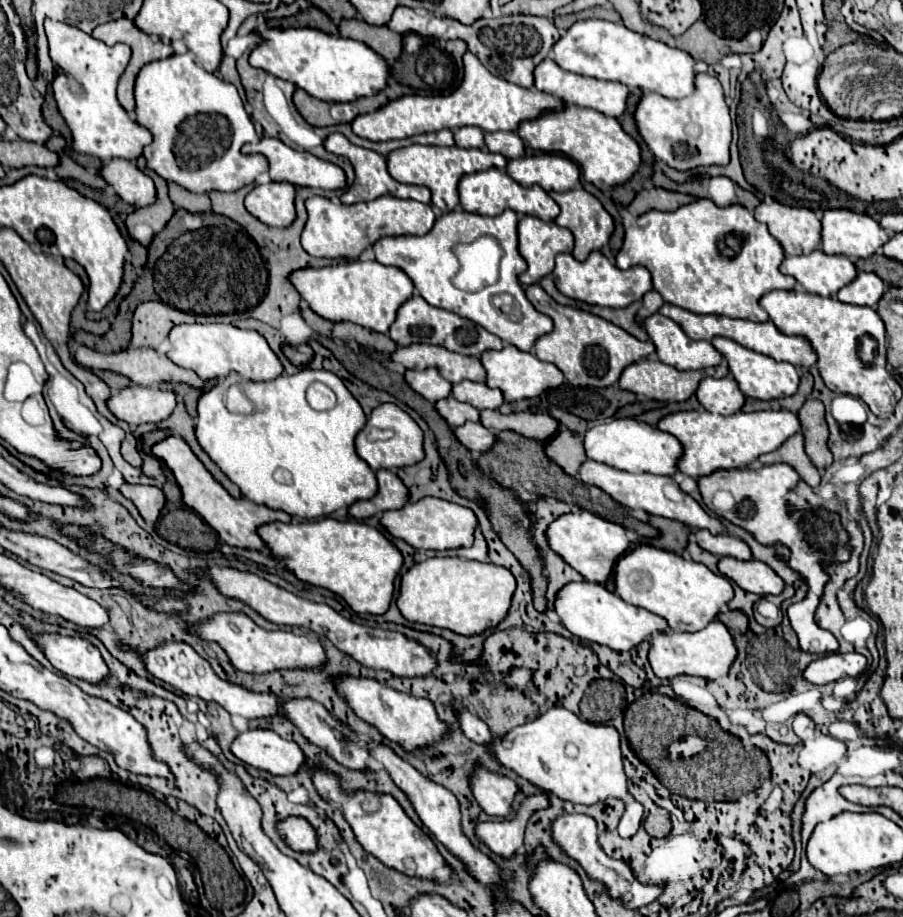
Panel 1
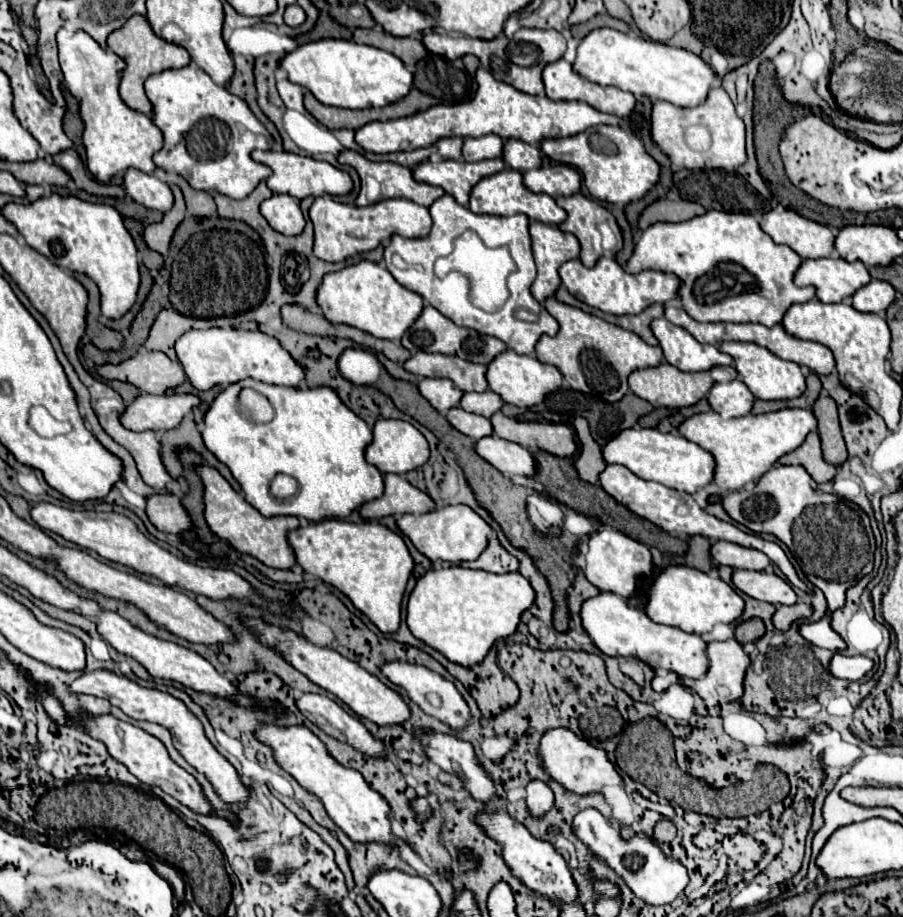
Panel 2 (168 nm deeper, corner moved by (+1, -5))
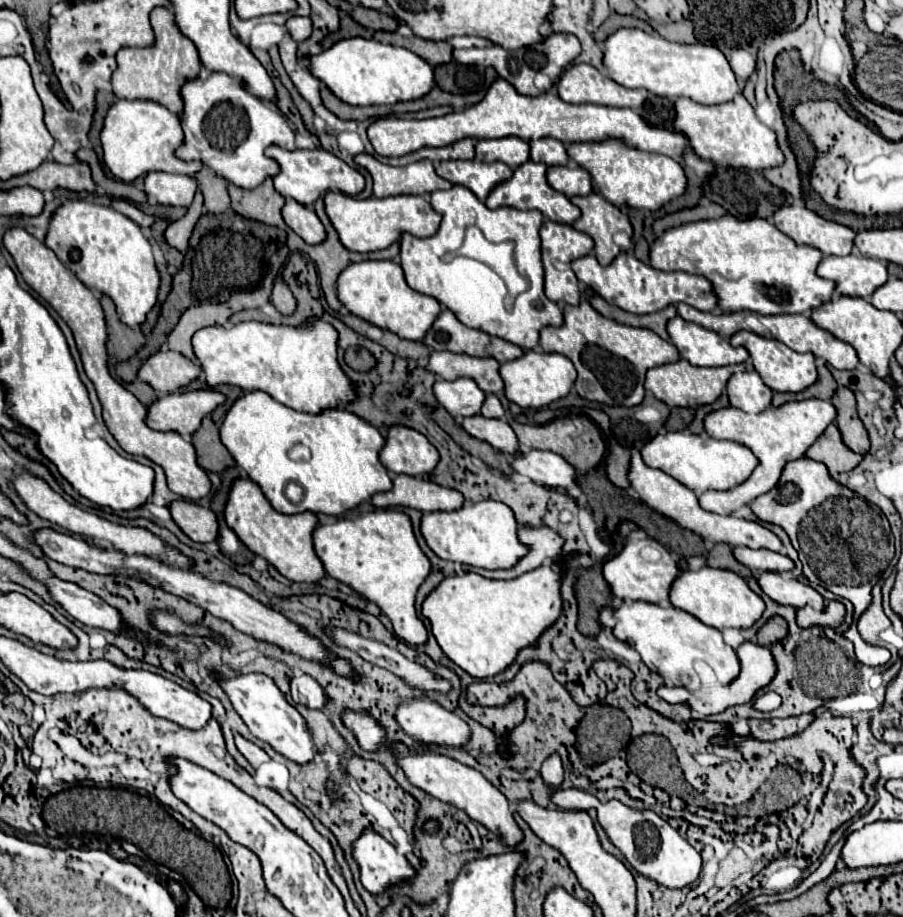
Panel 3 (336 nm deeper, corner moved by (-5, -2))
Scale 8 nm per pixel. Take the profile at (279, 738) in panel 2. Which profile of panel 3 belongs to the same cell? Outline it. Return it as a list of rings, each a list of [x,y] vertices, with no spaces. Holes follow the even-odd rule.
[[[259,673],[237,675],[235,679],[221,681],[221,687],[229,695],[235,711],[241,715],[241,719],[247,723],[249,731],[257,739],[269,743],[277,753],[299,765],[307,765],[309,761],[315,759],[315,741],[307,727],[307,721],[293,705],[287,703],[287,699],[283,697],[283,693],[279,691],[271,677]]]

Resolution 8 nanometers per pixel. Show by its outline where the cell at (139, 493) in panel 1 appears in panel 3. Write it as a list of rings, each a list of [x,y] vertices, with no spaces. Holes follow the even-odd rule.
[[[177,499],[169,503],[169,513],[189,539],[199,543],[217,539],[217,519],[211,509],[205,509],[187,499]]]

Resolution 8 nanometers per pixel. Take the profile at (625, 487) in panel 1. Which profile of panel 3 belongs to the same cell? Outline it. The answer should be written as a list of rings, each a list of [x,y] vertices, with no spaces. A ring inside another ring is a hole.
[[[631,449],[631,465],[629,465],[627,477],[629,477],[631,489],[641,497],[641,501],[645,501],[651,509],[659,511],[661,515],[673,519],[683,529],[689,529],[689,531],[701,535],[708,551],[717,543],[727,543],[731,547],[745,545],[745,547],[751,547],[751,549],[769,549],[769,551],[777,551],[777,553],[783,549],[779,537],[773,535],[769,529],[765,529],[759,523],[737,519],[737,517],[723,517],[723,515],[715,515],[715,513],[709,513],[709,511],[701,509],[701,505],[699,505],[699,501],[697,501],[697,497],[695,497],[695,493],[691,489],[681,485],[673,477],[665,475],[663,471],[647,467],[641,461],[641,455],[639,455],[637,449]]]

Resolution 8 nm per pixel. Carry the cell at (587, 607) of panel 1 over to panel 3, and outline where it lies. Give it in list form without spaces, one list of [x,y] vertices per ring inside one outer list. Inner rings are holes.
[[[621,601],[617,609],[613,609],[613,617],[617,625],[613,627],[613,635],[629,643],[643,659],[643,663],[659,673],[667,683],[685,685],[691,691],[701,689],[701,671],[707,667],[713,671],[717,681],[729,683],[739,675],[739,659],[735,651],[723,641],[719,629],[713,629],[693,615],[675,609],[673,605],[661,607],[645,601]],[[679,675],[691,677],[689,683],[681,683]]]

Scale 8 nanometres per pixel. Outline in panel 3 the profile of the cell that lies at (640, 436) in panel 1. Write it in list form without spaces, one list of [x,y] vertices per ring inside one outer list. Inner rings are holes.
[[[667,431],[655,435],[647,445],[643,445],[641,457],[645,465],[669,473],[673,479],[681,481],[681,485],[693,489],[693,493],[697,495],[707,489],[727,491],[743,483],[759,463],[757,457],[745,445],[739,445],[735,441],[719,441],[709,435],[701,437],[689,431]]]

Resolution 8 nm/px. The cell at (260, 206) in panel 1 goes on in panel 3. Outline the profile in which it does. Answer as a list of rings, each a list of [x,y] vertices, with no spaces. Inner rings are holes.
[[[287,199],[283,209],[281,209],[281,215],[285,219],[285,223],[305,241],[305,243],[311,243],[311,245],[317,245],[325,239],[325,229],[319,221],[319,217],[315,215],[313,207],[307,207],[307,205],[301,205],[293,199]]]

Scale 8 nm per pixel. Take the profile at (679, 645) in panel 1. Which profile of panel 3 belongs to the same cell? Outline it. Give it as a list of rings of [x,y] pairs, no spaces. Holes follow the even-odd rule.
[[[749,641],[743,643],[743,645],[739,645],[735,649],[735,653],[737,653],[737,659],[741,661],[741,673],[737,675],[737,681],[731,681],[729,685],[723,687],[723,693],[715,693],[715,695],[705,693],[705,699],[699,699],[697,693],[693,693],[693,691],[689,691],[685,687],[667,687],[667,685],[663,685],[661,689],[657,689],[659,697],[665,699],[667,703],[687,703],[691,709],[695,709],[701,715],[721,713],[721,711],[725,711],[731,705],[741,705],[741,703],[751,701],[755,697],[755,693],[761,687],[769,685],[769,681],[773,679],[773,675],[775,675],[775,661],[773,661],[773,655],[771,655],[771,651],[767,647],[761,647],[761,645],[749,643]]]

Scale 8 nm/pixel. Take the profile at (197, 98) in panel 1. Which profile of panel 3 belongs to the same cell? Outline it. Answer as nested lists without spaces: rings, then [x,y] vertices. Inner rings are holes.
[[[211,73],[207,79],[195,77],[181,85],[181,99],[183,111],[179,113],[179,121],[185,141],[175,155],[183,161],[201,161],[219,177],[241,185],[241,189],[255,189],[265,177],[279,173],[277,161],[263,155],[269,145],[295,149],[295,135],[287,119],[275,107],[267,107],[247,93],[241,79],[233,79],[227,73]]]

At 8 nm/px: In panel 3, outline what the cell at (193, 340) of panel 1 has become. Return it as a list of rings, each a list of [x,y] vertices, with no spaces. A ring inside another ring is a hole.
[[[309,319],[303,329],[259,321],[243,321],[231,327],[205,327],[193,335],[191,343],[209,387],[227,383],[237,385],[243,391],[259,389],[269,393],[279,403],[305,413],[319,413],[321,409],[337,407],[337,403],[347,403],[355,397],[353,383],[345,377],[337,363],[337,331],[319,319]]]

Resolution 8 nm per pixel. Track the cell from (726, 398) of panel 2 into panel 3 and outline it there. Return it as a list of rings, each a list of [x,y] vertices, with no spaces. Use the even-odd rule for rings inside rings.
[[[735,373],[727,385],[729,405],[745,413],[761,413],[771,405],[773,391],[761,381],[759,373]]]

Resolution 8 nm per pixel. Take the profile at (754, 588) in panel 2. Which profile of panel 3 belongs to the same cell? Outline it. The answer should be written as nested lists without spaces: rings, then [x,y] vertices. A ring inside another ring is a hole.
[[[763,571],[757,579],[763,593],[767,593],[775,603],[791,605],[791,607],[805,607],[811,605],[817,611],[823,611],[825,599],[809,585],[799,583],[797,579],[785,575],[785,573],[771,573]]]

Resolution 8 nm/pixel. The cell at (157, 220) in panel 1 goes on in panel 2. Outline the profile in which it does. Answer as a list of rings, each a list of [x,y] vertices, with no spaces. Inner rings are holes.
[[[173,186],[173,192],[175,192],[175,204],[173,204],[171,212],[167,212],[159,224],[151,224],[143,232],[143,238],[145,238],[147,246],[151,250],[163,254],[163,256],[169,254],[169,242],[173,238],[173,232],[177,230],[177,226],[185,218],[185,200],[183,200],[183,194],[181,194],[181,190],[177,186]]]

